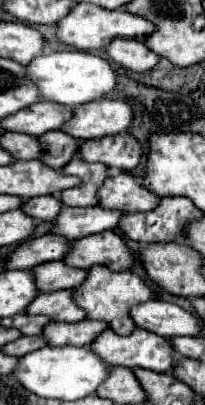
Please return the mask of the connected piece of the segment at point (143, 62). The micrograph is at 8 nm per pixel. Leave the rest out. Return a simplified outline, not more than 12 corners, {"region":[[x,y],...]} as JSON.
{"region":[[112,39],[108,57],[130,71],[150,71],[158,55],[142,41]]}

